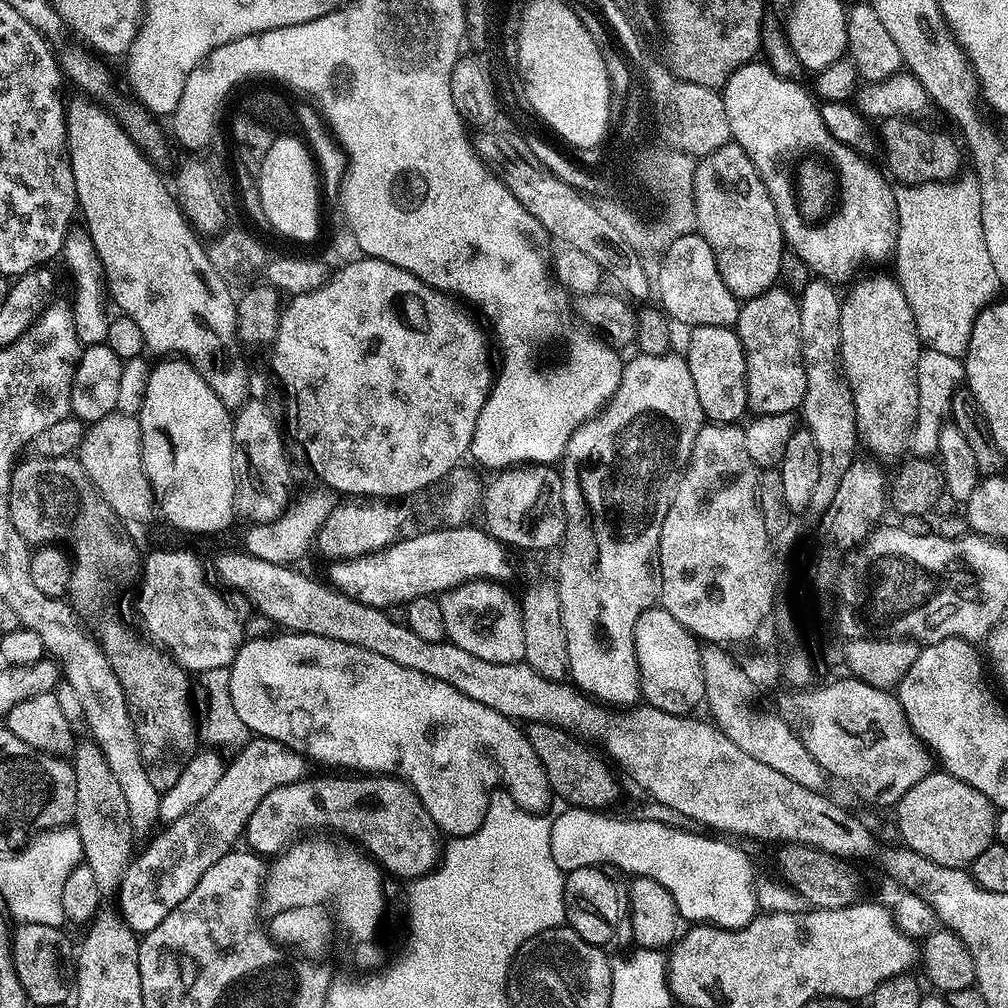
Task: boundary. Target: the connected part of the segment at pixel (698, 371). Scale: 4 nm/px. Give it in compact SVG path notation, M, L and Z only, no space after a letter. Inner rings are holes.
M698 326L689 333L686 359L690 378L694 378L694 390L698 390L698 402L702 402L705 421L714 424L743 421L748 412L746 360L738 334L732 328L722 326Z

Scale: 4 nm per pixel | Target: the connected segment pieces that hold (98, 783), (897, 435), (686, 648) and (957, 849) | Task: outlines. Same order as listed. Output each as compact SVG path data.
M62 678L57 681L54 691L62 714L70 724L73 734L70 763L75 772L74 827L82 838L83 863L87 864L88 869L94 873L101 897L115 897L119 893L122 878L134 859L134 851L132 852L134 833L130 822L130 810L126 810L126 798L123 797L122 789L106 763L101 747L89 736L88 723L82 712L82 704L78 702L78 694L75 693L74 686Z
M891 275L855 284L840 302L840 363L852 391L856 434L859 443L873 452L869 452L873 457L899 461L909 451L918 418L915 370L922 349L920 335L916 332L910 302L906 302L906 294L902 294Z
M653 606L638 618L634 642L643 699L666 714L686 716L695 713L695 708L704 704L701 645L697 637L682 627L678 618L663 606Z
M933 770L926 778L922 778L922 782L910 786L910 790L906 790L906 794L902 794L902 798L894 805L895 812L896 828L904 839L901 840L903 847L938 862L938 866L967 869L974 858L978 858L978 854L982 854L982 850L986 850L994 842L997 809L986 798L986 794L974 790L974 786L943 770Z

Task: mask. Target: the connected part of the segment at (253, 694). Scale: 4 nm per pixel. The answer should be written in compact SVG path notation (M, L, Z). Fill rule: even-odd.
M288 632L287 634L275 634L272 637L258 640L247 640L236 649L236 656L229 667L230 672L230 696L233 698L234 710L238 718L248 727L249 733L256 736L265 736L267 740L277 740L292 748L309 761L317 760L320 764L337 764L340 770L355 770L360 774L387 774L393 778L400 778L414 789L416 797L422 802L424 809L430 814L437 829L449 837L469 836L478 830L478 826L484 821L484 814L488 811L490 792L487 792L488 784L492 790L503 789L515 800L519 808L540 810L544 803L550 799L550 789L547 775L544 773L542 762L528 740L527 731L517 721L498 714L498 710L490 710L490 706L482 706L482 702L474 702L474 698L466 698L454 686L442 682L438 678L430 678L418 670L410 670L406 666L398 666L398 662L390 662L390 658L382 658L382 654L374 654L365 648L359 648L346 642L338 642L334 638L325 636L311 636L309 632Z

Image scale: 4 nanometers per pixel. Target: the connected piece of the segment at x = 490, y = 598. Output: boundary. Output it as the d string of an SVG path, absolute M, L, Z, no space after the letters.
M481 579L478 585L480 588L464 586L439 597L448 640L466 650L466 654L474 654L474 658L482 658L486 662L521 663L524 658L524 639L517 597L512 597L504 586L494 586L491 579Z

